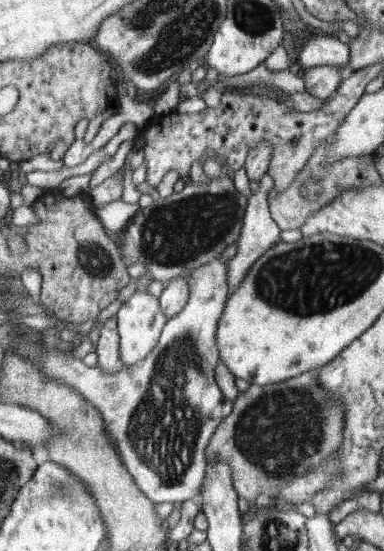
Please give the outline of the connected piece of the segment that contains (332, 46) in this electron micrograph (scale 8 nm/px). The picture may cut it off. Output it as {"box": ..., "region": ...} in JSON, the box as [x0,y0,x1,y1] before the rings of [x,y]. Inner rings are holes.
{"box":[300,31,350,69],"region":[[[315,31],[314,37],[310,37],[300,51],[300,63],[306,69],[317,65],[338,66],[342,69],[348,62],[350,62],[349,45],[339,41],[335,35],[319,31]]]}

